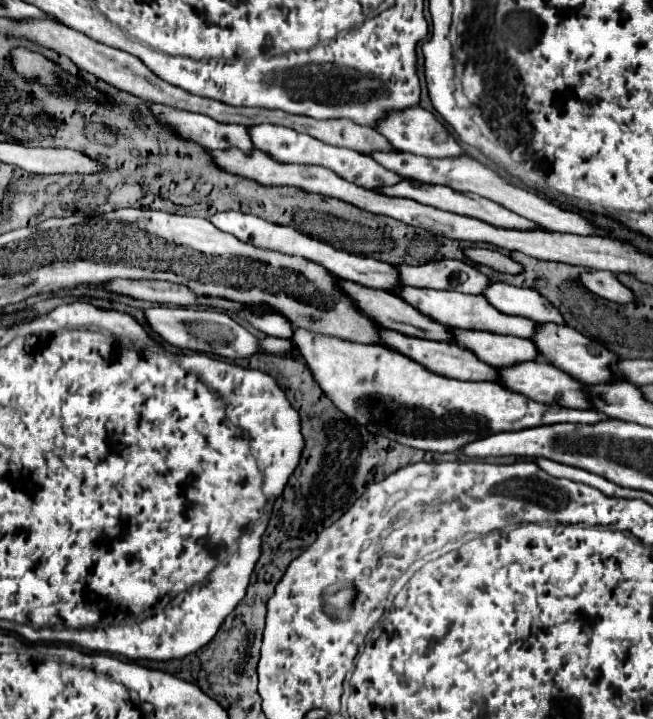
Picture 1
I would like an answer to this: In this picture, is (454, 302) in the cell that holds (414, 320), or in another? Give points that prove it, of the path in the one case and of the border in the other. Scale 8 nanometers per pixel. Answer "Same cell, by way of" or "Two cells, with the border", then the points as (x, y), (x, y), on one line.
Two cells, with the border (398, 293), (398, 297), (410, 303), (420, 313), (428, 315), (434, 321), (439, 321), (451, 328)

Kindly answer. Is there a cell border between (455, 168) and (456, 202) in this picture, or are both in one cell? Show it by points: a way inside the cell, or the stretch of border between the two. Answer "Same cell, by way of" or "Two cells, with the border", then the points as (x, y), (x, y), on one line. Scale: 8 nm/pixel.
Two cells, with the border (416, 181), (423, 184), (444, 185), (444, 187), (450, 187), (454, 191), (480, 195), (480, 197), (485, 197), (496, 203)

